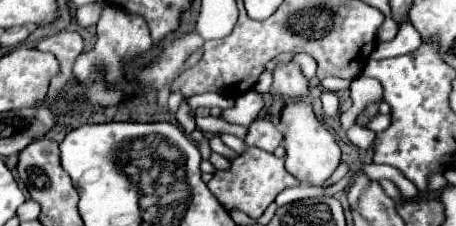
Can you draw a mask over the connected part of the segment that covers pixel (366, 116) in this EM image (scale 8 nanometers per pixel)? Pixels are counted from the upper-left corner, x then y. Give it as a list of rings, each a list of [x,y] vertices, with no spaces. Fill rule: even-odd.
[[[374,102],[374,104],[366,106],[366,108],[358,114],[356,124],[358,124],[358,126],[362,126],[362,128],[366,128],[366,126],[368,126],[368,122],[370,122],[374,116],[378,116],[378,106],[380,106],[380,102]]]

